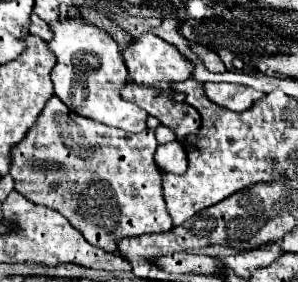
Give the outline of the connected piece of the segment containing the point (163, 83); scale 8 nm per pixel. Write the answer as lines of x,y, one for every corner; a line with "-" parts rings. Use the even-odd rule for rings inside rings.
147,31
147,33
141,33
139,37
133,39
133,43
129,47
123,49
123,57
125,57
125,63
127,63
127,69
129,69
129,75
135,83
143,83
143,85
151,85
151,87
159,87
159,89
165,89
169,92
172,99
175,99
177,103
185,102
185,95
183,93
177,93
171,88
171,81
183,81
183,79
189,79
193,69
195,69
195,63
185,59
177,47
173,47
171,43
163,41
161,37
157,37
155,33

